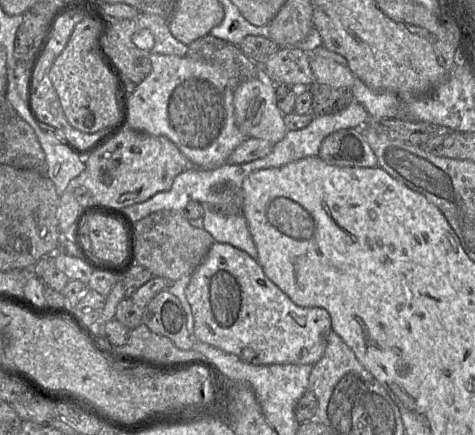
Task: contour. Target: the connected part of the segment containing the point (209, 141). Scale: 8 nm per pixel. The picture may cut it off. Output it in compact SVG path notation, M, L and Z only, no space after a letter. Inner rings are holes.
M155 54L149 56L149 59L151 72L129 94L129 128L168 138L195 168L214 170L225 164L231 153L246 138L236 124L234 90L230 88L222 72L209 62L194 60L187 56Z

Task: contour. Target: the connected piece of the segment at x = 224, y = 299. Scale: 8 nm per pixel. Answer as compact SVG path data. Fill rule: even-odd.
M215 242L204 261L190 276L186 297L194 319L194 336L224 352L254 365L301 364L314 366L323 356L326 336L332 330L331 317L320 307L296 305L264 273L257 260L226 243Z

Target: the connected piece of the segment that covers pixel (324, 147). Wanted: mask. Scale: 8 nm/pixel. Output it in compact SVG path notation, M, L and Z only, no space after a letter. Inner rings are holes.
M342 129L328 135L321 143L318 156L337 167L378 166L377 158L360 129Z

